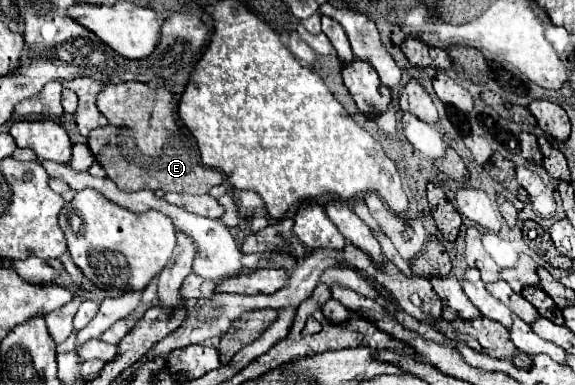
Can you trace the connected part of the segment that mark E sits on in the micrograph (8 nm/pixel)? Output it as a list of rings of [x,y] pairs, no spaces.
[[[136,81],[120,85],[108,83],[98,95],[98,109],[108,119],[108,125],[100,133],[90,131],[88,147],[122,191],[160,189],[204,195],[224,181],[220,171],[202,165],[194,139],[180,129],[168,89],[150,89]]]

